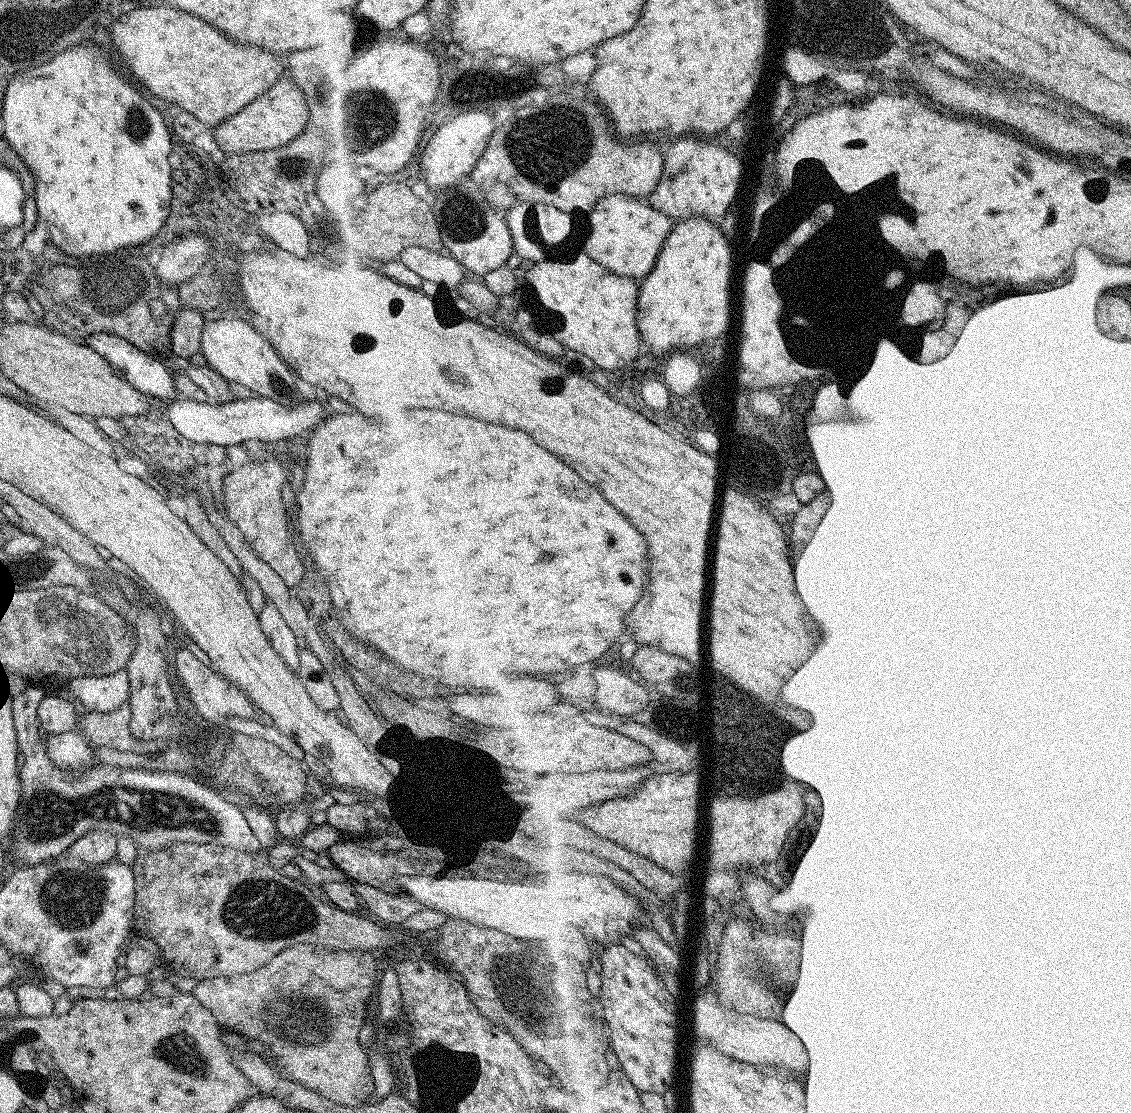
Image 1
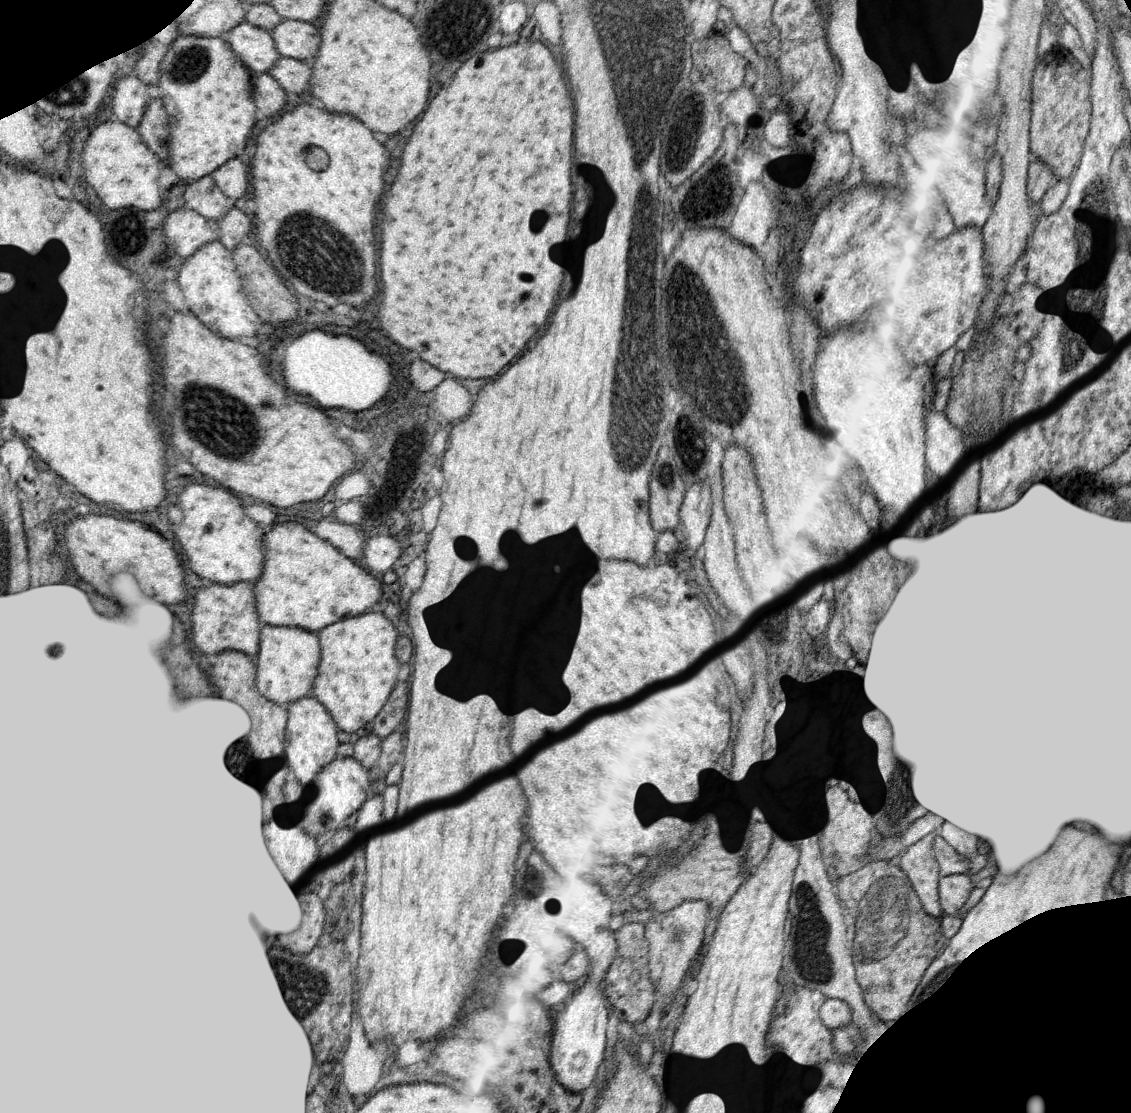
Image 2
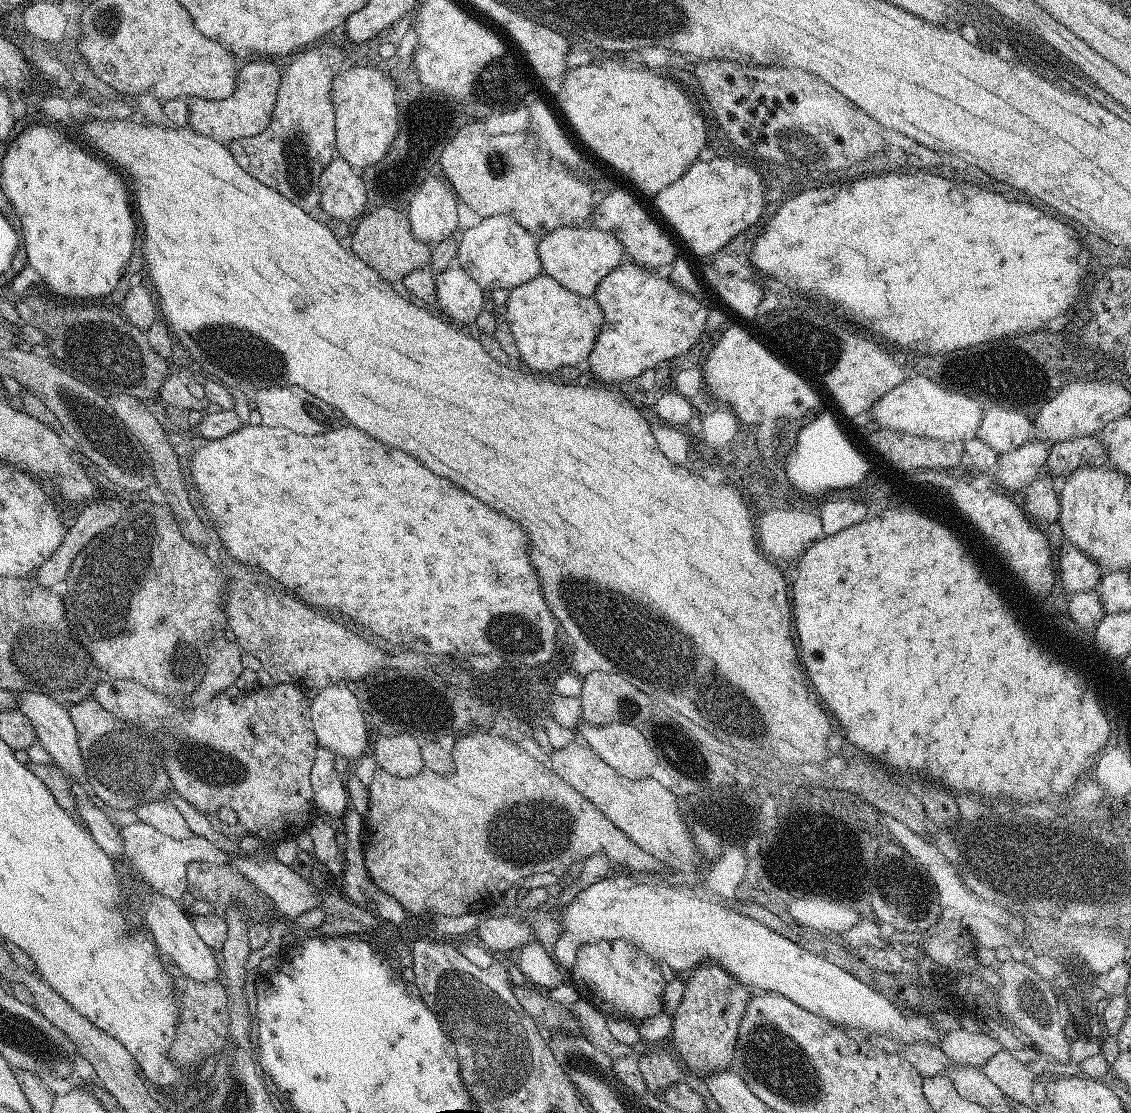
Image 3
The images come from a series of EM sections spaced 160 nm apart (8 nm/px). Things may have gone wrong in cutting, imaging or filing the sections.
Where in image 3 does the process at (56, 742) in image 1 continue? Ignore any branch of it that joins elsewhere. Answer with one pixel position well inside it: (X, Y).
(161, 815)

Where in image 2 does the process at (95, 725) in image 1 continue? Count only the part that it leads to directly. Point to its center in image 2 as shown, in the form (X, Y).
(951, 863)

